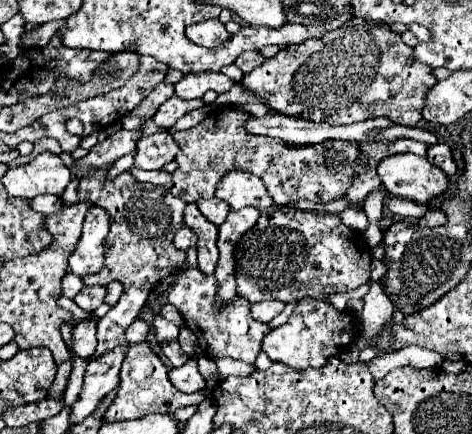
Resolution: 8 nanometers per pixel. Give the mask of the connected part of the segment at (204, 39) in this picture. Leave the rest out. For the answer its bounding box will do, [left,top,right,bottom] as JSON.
[186,19,230,49]

